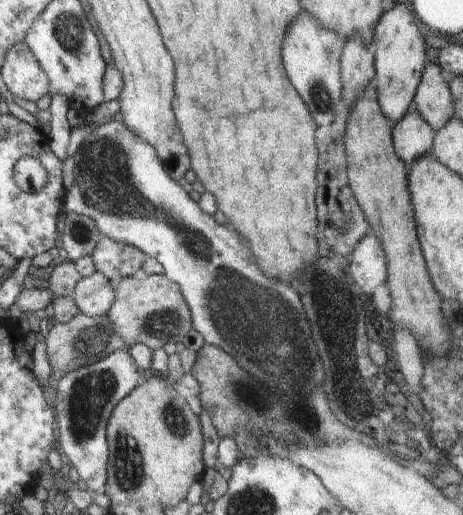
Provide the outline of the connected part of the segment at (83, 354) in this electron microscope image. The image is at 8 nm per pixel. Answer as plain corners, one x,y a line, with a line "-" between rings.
78,314
70,323
56,323
49,329
45,339
47,359
55,376
79,370
81,367
104,359
116,350
124,349
120,336
112,329
113,321
105,316
87,316

